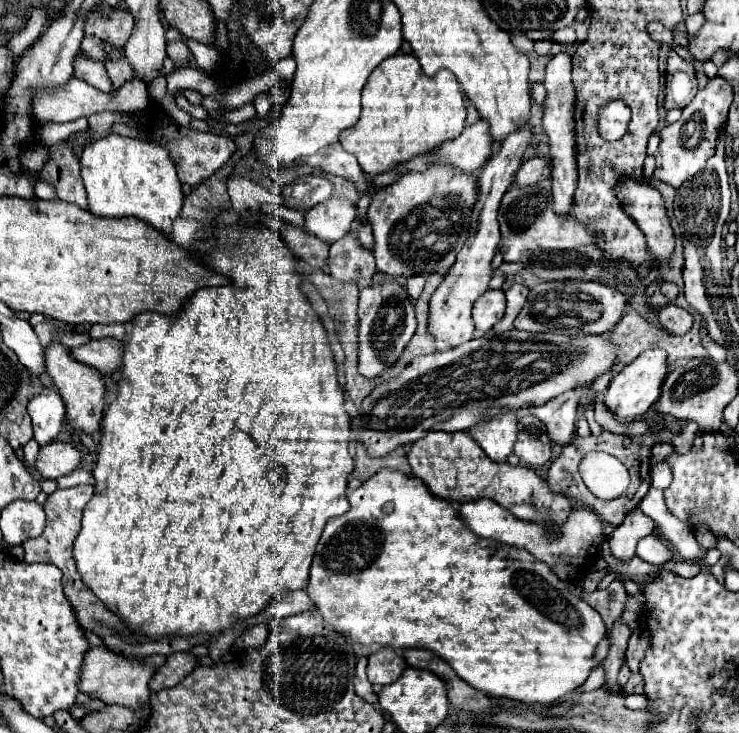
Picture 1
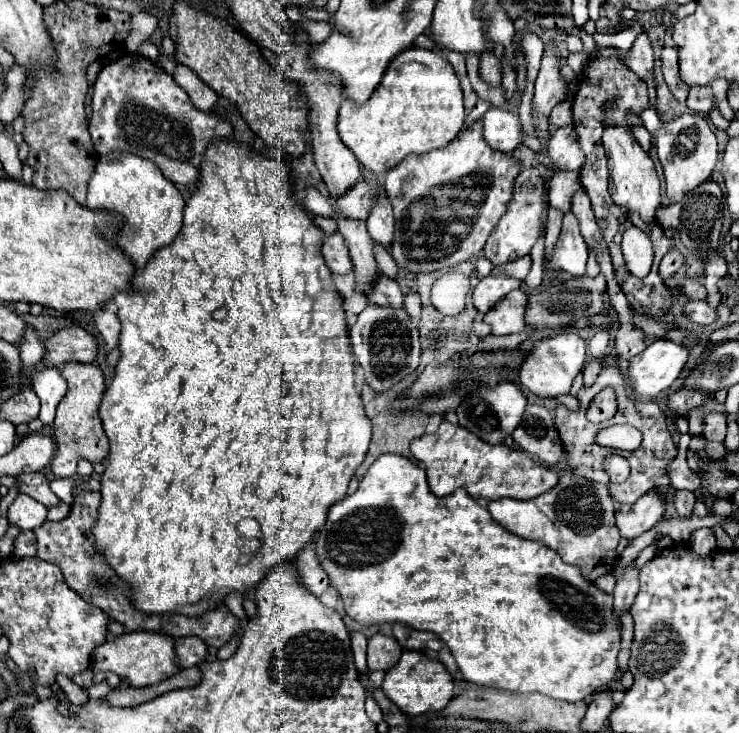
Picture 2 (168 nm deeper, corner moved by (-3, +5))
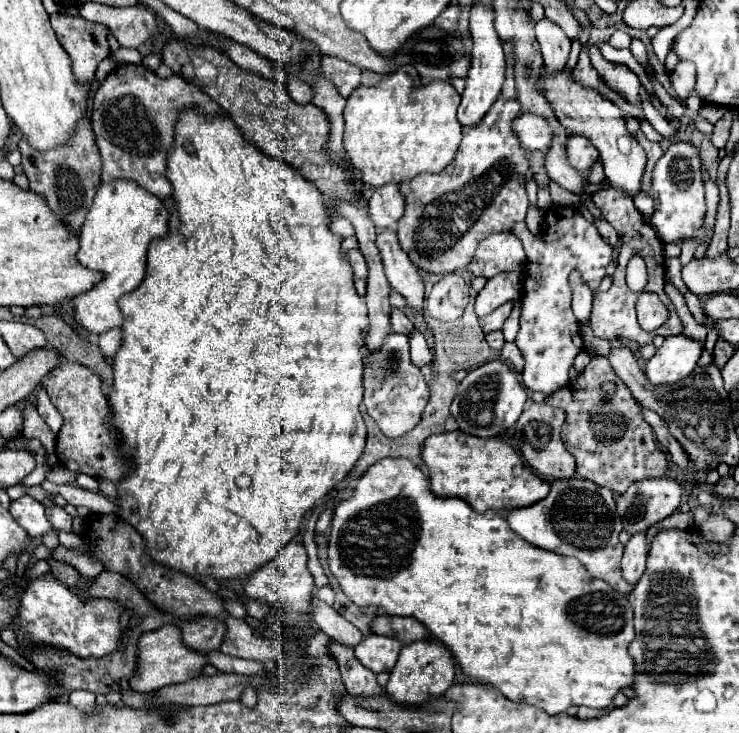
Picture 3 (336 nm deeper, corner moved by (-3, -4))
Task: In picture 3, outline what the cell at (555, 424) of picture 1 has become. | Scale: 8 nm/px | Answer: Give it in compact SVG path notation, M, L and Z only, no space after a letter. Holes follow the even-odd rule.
M551 206L547 210L543 220L545 240L537 240L525 222L515 224L511 232L523 242L527 254L527 264L523 268L525 294L521 330L515 340L525 360L521 378L525 388L531 392L543 392L545 396L551 396L569 384L569 370L573 368L573 360L583 350L579 322L571 312L569 274L577 268L589 288L597 290L605 276L605 268L611 262L613 248L603 242L595 224L585 220L585 216L573 206Z

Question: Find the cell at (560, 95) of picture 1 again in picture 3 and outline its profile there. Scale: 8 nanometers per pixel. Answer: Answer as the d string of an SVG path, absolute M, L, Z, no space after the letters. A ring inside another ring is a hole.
M571 272L571 290L573 290L573 314L579 322L587 322L591 314L591 302L593 302L593 292L583 284L583 278L579 272Z

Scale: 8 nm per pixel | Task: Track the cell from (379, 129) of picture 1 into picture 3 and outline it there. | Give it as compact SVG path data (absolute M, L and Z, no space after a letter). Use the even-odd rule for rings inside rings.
M407 64L399 70L387 74L381 82L373 86L359 86L347 98L343 110L345 136L343 146L349 156L351 166L361 174L361 180L373 188L387 182L405 182L421 172L441 172L457 154L461 142L461 124L457 120L457 106L461 96L447 80L435 80L423 84L417 70Z

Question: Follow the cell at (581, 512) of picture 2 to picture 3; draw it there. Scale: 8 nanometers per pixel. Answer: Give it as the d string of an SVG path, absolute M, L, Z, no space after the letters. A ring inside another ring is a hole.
M581 478L553 480L551 484L553 488L545 500L507 514L507 524L511 530L533 546L577 558L593 578L605 580L617 592L631 592L633 588L623 582L621 576L623 546L619 542L619 534L623 524L615 512L613 492Z

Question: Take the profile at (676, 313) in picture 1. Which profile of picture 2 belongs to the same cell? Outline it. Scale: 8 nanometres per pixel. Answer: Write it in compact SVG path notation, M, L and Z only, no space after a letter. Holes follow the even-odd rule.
M691 299L685 305L685 311L687 311L687 317L693 323L701 325L701 327L709 327L709 325L713 325L717 321L717 309L709 307L707 301L695 301L695 299Z

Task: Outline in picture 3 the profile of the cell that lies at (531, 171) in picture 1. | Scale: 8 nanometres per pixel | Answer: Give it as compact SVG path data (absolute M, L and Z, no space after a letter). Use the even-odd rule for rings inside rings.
M571 136L565 146L565 152L567 152L567 162L581 174L587 174L591 164L599 158L597 148L585 136Z

